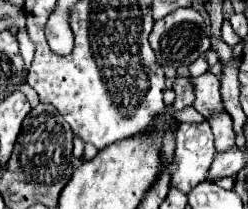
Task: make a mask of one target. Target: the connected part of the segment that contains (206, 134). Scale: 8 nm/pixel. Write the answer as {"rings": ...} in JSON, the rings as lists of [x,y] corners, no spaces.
{"rings":[[[187,122],[179,124],[177,130],[177,148],[175,160],[169,168],[171,172],[171,186],[179,186],[179,190],[189,192],[193,186],[207,180],[215,146],[213,146],[213,132],[209,122]]]}

